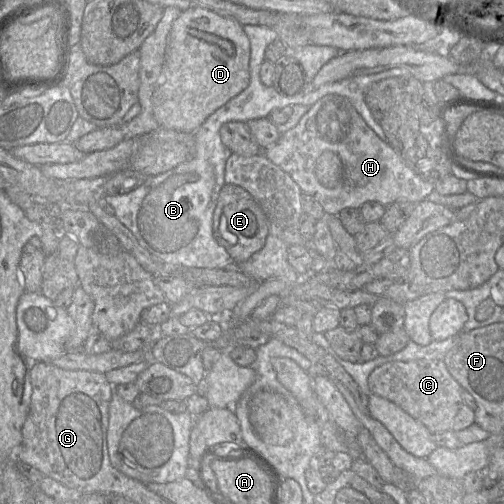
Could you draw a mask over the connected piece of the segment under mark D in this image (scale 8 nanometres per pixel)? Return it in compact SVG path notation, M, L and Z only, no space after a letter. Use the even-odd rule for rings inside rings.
M191 5L173 22L165 61L153 93L153 114L159 127L194 134L218 108L250 82L250 42L235 19Z

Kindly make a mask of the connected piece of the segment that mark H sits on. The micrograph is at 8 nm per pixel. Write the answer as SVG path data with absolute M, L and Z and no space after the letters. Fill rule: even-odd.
M328 94L309 106L291 129L282 133L263 154L299 186L316 199L327 216L338 216L344 208L360 208L368 201L387 206L396 201L419 203L434 191L434 184L415 173L364 121L351 101L339 94ZM326 151L336 153L343 164L343 179L335 188L323 186L317 179L315 166Z

